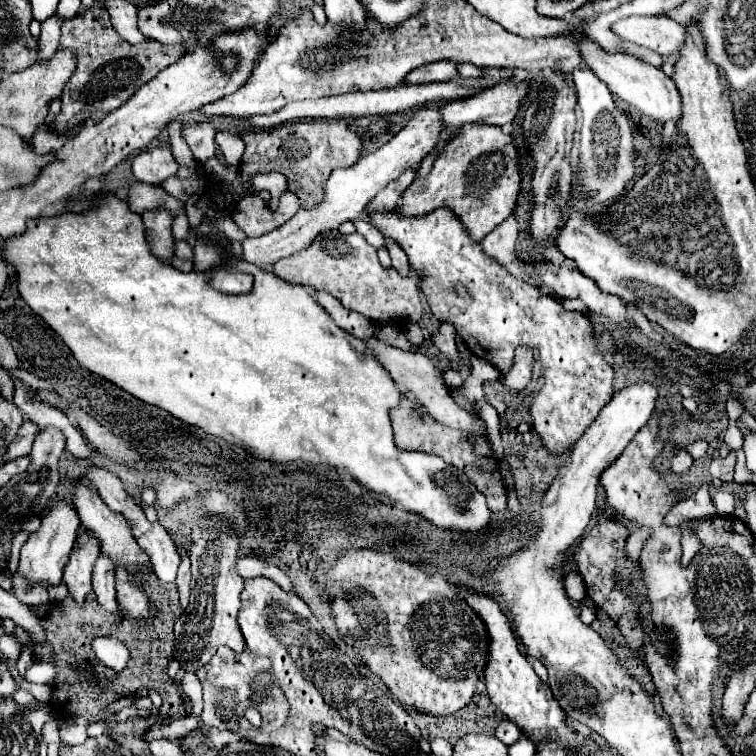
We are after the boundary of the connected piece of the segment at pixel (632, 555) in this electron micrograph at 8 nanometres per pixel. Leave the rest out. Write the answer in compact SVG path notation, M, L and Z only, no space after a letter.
M638 529L638 531L634 531L634 533L628 537L628 541L626 541L626 559L638 561L640 551L642 551L642 545L644 545L644 541L646 541L648 537L650 537L650 531L648 531L648 529Z

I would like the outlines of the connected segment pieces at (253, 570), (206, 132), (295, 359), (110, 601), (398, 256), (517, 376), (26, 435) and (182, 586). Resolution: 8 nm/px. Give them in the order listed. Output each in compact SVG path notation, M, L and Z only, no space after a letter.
M240 557L238 563L236 563L236 571L238 571L244 579L250 579L250 577L256 577L256 575L264 575L264 577L276 581L284 591L292 591L292 589L294 589L290 577L286 577L278 567L274 567L274 565L266 563L266 561L260 561L260 559Z
M204 121L198 125L184 127L182 137L198 161L208 161L214 155L214 135L222 129L220 121Z
M104 195L100 201L100 207L94 205L92 209L88 209L84 213L68 213L66 211L66 213L60 213L54 217L30 219L26 235L14 237L14 241L10 241L10 247L2 249L2 253L4 253L4 259L8 263L12 263L18 271L18 291L24 297L24 301L32 307L32 311L36 315L40 315L60 335L60 339L68 345L68 349L72 351L72 355L80 363L80 367L112 381L114 385L128 391L130 395L138 397L140 401L156 405L156 407L172 413L174 417L182 419L184 423L196 425L196 427L204 429L206 433L212 433L228 443L234 443L242 449L246 449L250 455L254 455L260 461L270 461L270 463L302 461L306 465L316 465L316 467L326 467L326 469L336 469L336 471L346 469L352 475L352 479L356 479L358 483L362 483L370 491L384 495L384 497L392 499L394 503L400 503L406 511L420 515L422 519L426 519L428 523L432 523L440 529L480 531L482 527L488 525L488 521L492 517L490 509L476 513L476 509L474 509L476 505L472 505L472 507L468 507L468 513L458 513L460 511L458 503L450 497L450 493L444 487L438 487L434 481L436 473L450 471L452 475L458 477L458 481L462 485L468 485L468 495L474 495L474 489L472 489L474 483L468 479L468 475L464 471L454 469L452 465L448 465L444 459L440 459L434 453L418 453L418 451L406 451L406 449L396 447L394 431L392 431L392 423L390 423L390 411L400 405L400 401L404 397L402 389L396 385L396 381L390 377L390 373L376 359L374 351L364 347L366 343L362 339L356 339L348 331L340 329L334 323L334 319L326 313L326 309L322 309L322 305L318 305L310 297L306 287L286 283L286 281L274 277L274 273L268 273L262 269L250 269L250 273L254 273L254 289L250 293L244 293L244 295L218 293L206 285L206 273L194 273L194 271L180 273L172 265L158 261L150 253L150 247L146 245L141 215L132 213L128 209L126 201L120 201L114 195Z
M98 557L92 573L92 587L96 593L98 603L110 611L118 613L118 603L116 603L116 589L114 589L114 565L106 561L106 557Z
M386 237L386 247L388 247L390 259L392 259L392 267L394 267L398 273L406 275L406 273L410 271L410 263L408 263L406 253L402 253L402 249L400 249L392 239L388 239L388 237Z
M518 347L510 373L502 375L504 385L510 387L510 389L514 389L514 391L524 389L528 385L530 377L532 377L532 363L534 363L532 351L526 349L526 347Z
M24 421L22 427L18 429L14 441L10 445L6 445L6 453L2 455L2 461L8 463L8 461L14 461L14 459L18 459L22 455L28 455L36 435L38 435L38 427L34 423L30 423L30 421Z
M178 551L180 553L180 557L182 557L182 563L180 563L180 569L178 569L178 591L180 591L180 605L182 605L182 609L189 604L189 596L191 590L191 563L190 559L182 553L182 551Z

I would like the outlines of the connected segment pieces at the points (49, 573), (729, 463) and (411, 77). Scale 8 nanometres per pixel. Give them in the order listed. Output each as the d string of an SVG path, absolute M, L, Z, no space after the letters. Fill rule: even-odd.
M58 501L52 511L42 519L38 531L34 531L26 545L20 551L20 563L18 563L18 575L28 579L32 585L58 585L62 581L62 571L68 563L68 555L76 541L76 531L80 527L78 513L66 505L64 501Z
M728 455L728 457L714 457L712 463L710 463L710 475L722 479L724 483L732 481L732 475L734 475L734 463L736 463L736 457L734 455Z
M434 61L410 71L404 81L448 81L454 77L458 77L458 65L454 61Z

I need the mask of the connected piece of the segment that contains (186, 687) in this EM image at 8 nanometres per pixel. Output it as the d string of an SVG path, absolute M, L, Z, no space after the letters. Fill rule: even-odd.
M189 672L189 678L185 676L181 683L183 693L190 697L192 708L203 708L202 686L195 673Z

